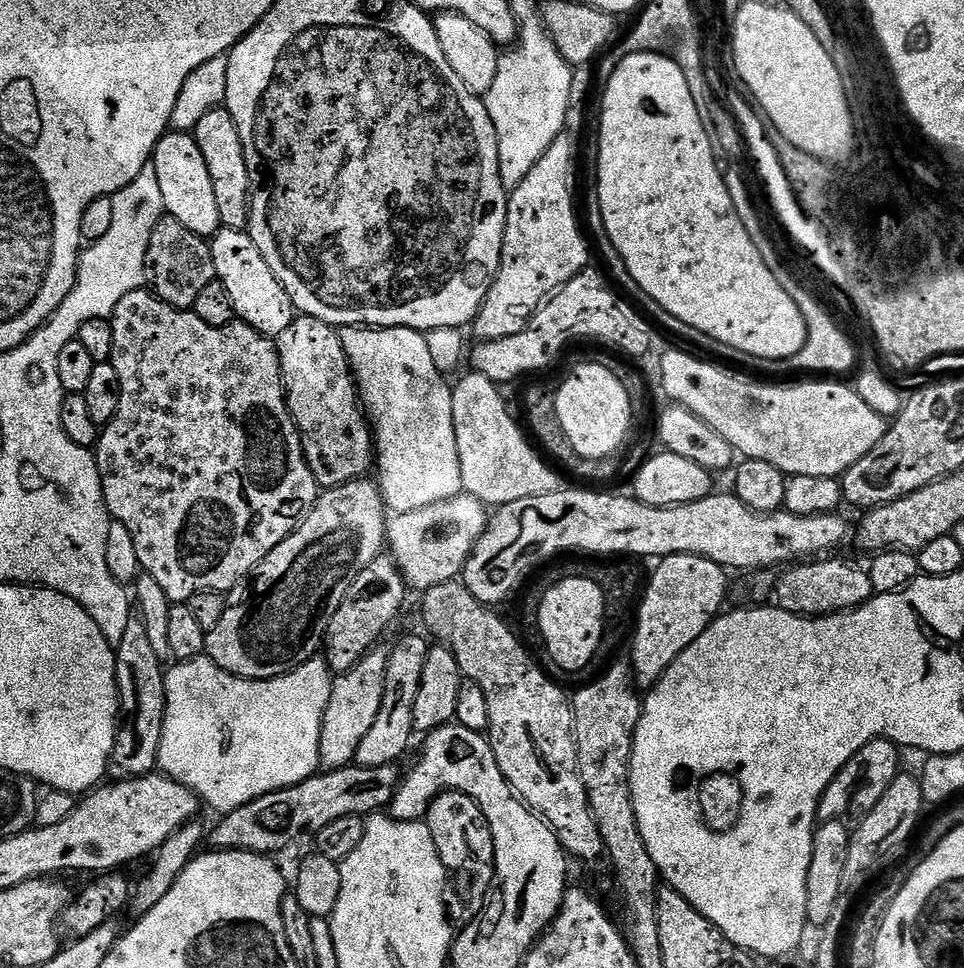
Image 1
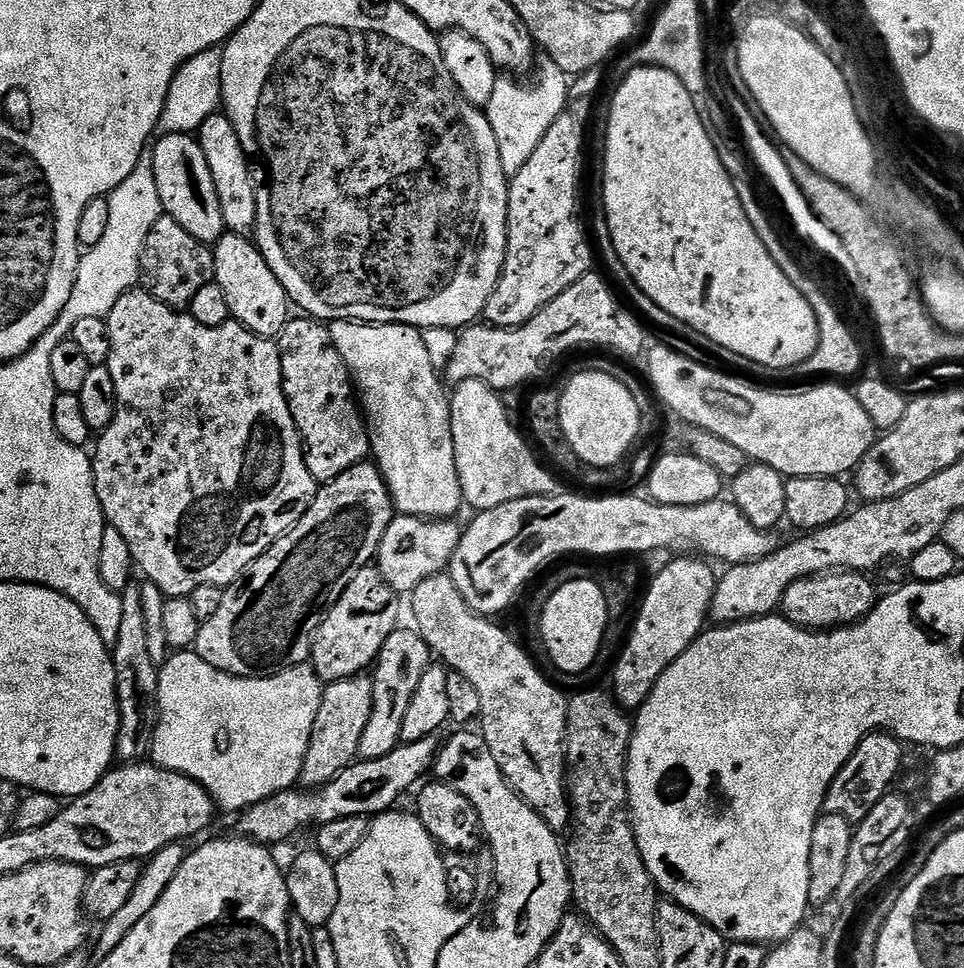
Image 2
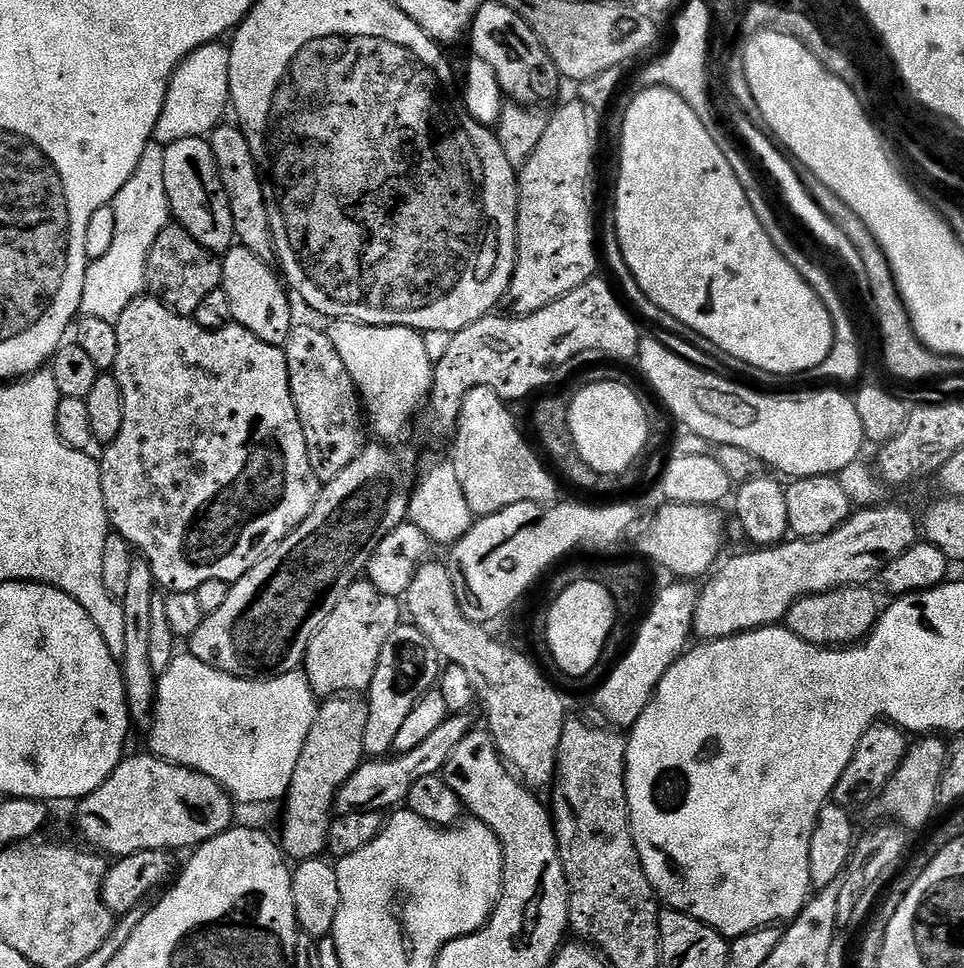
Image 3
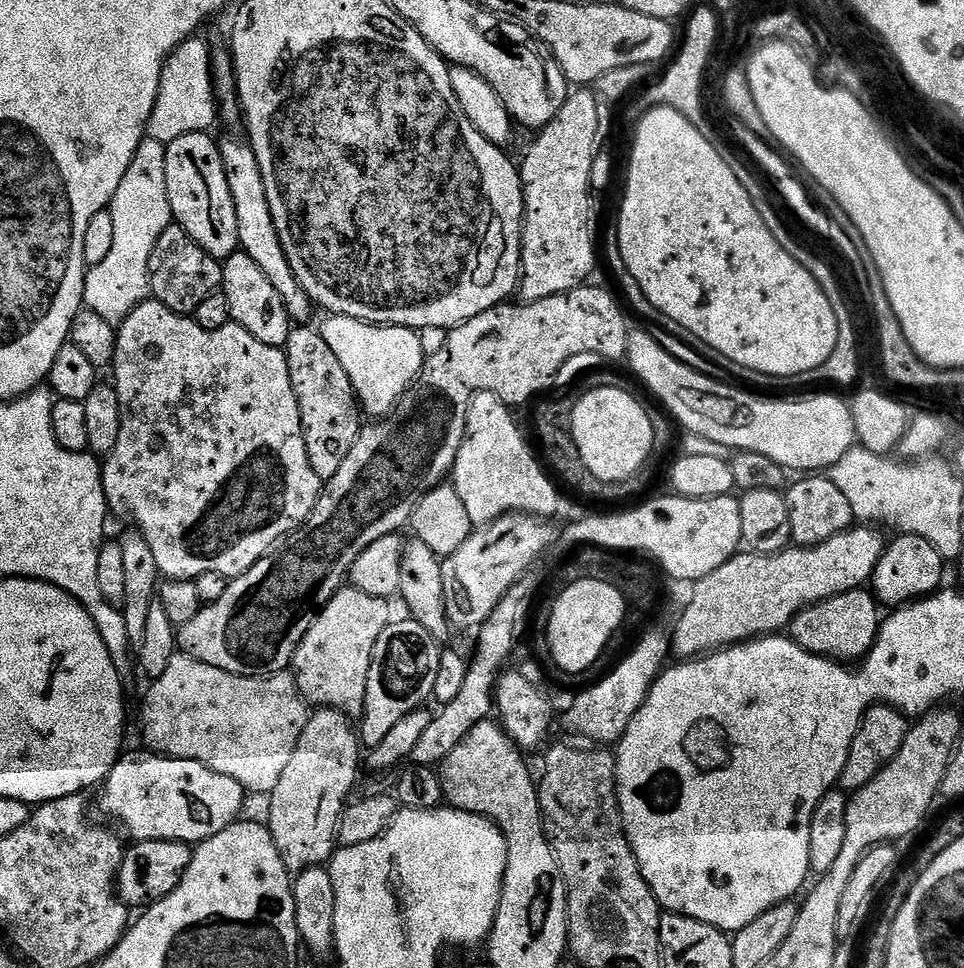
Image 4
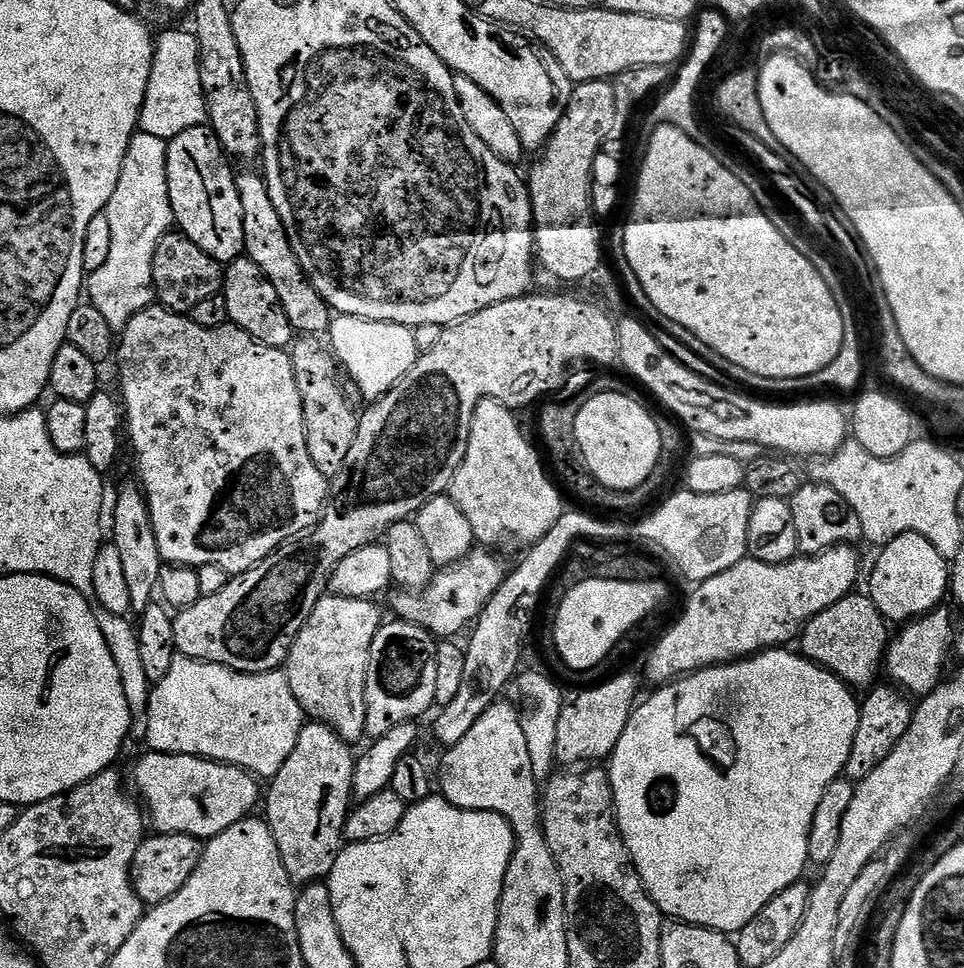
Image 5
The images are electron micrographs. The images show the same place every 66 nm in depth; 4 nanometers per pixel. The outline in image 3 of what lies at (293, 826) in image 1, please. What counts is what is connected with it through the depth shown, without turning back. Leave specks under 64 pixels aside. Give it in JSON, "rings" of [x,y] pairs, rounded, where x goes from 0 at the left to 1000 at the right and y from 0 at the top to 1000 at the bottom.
{"rings":[[[469,738],[464,744],[459,745],[442,762],[438,762],[435,771],[429,775],[404,780],[401,783],[386,783],[373,790],[359,804],[357,811],[349,817],[348,838],[352,842],[367,841],[368,839],[393,839],[410,836],[422,827],[425,812],[434,808],[434,804],[456,802],[461,796],[467,779],[483,762],[488,755],[484,739]]]}

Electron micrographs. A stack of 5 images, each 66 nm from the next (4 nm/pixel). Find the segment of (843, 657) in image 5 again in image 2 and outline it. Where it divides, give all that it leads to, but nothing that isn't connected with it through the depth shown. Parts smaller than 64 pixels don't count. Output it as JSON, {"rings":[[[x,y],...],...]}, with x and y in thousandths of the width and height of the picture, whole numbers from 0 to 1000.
{"rings":[[[857,591],[854,595],[832,597],[815,610],[807,632],[824,647],[839,651],[878,649],[905,633],[909,627],[911,611],[895,591]]]}

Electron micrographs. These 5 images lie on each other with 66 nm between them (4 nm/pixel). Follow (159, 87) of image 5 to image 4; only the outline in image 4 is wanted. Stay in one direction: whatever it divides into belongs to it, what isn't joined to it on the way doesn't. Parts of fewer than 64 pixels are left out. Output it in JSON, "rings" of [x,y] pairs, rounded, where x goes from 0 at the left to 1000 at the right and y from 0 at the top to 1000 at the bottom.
{"rings":[[[207,40],[189,43],[170,65],[164,101],[156,118],[152,144],[163,145],[173,151],[189,143],[189,138],[216,136],[226,128],[224,94],[220,88],[220,50]]]}

